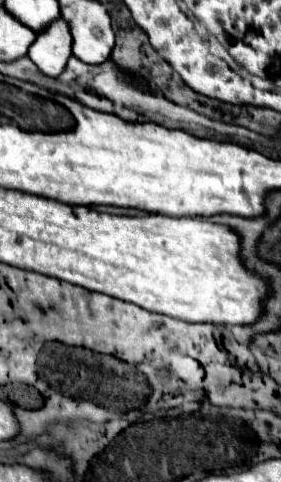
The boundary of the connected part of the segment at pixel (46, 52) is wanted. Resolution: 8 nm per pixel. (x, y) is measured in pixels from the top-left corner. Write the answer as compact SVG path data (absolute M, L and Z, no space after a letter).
M59 17L47 29L43 29L35 43L29 47L31 61L49 77L57 77L65 69L65 61L71 57L71 29L69 23Z

